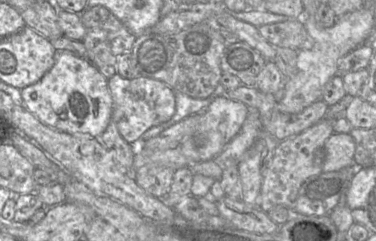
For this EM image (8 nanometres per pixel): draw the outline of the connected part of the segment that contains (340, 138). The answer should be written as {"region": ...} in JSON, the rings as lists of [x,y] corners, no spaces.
{"region":[[[333,133],[325,143],[323,172],[338,171],[354,164],[355,141],[350,134]]]}

